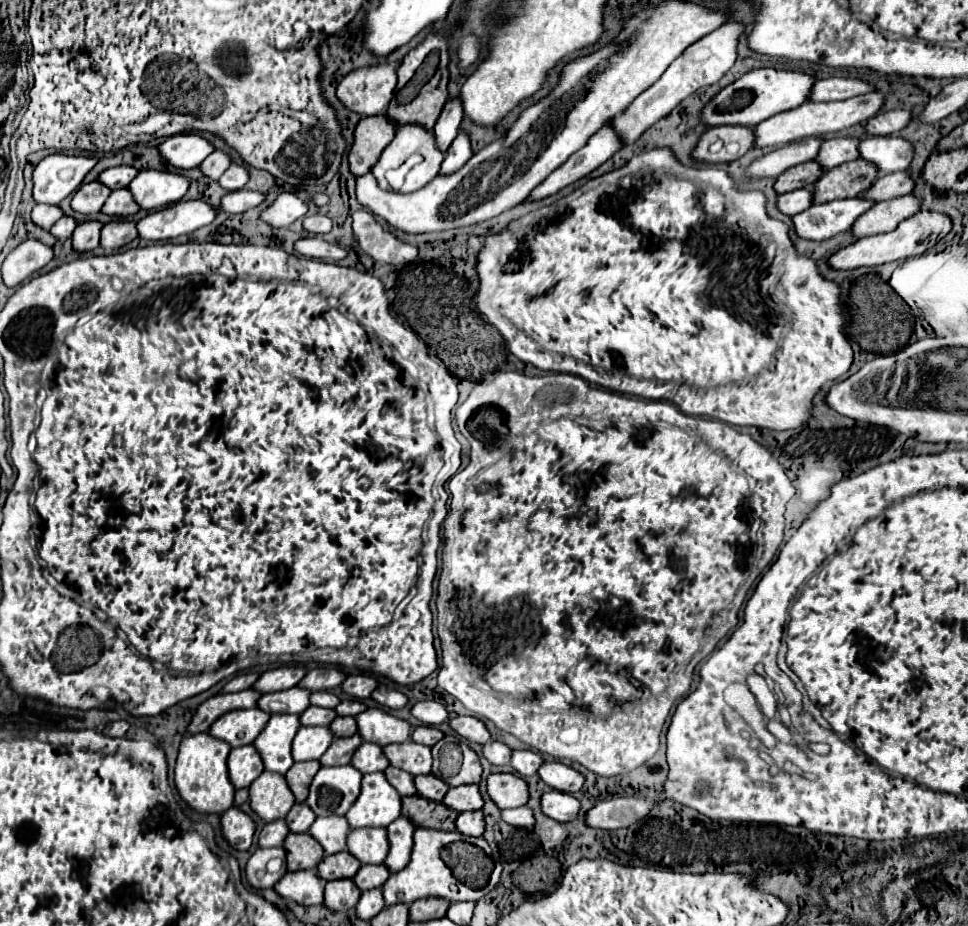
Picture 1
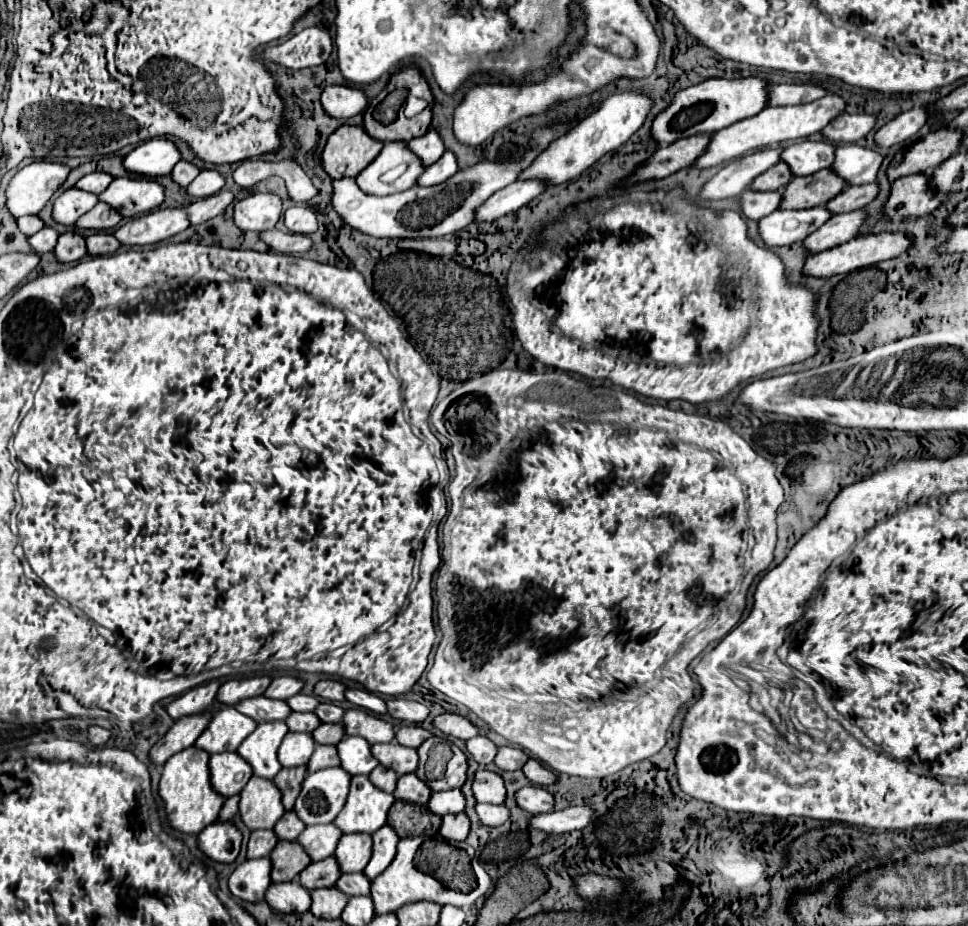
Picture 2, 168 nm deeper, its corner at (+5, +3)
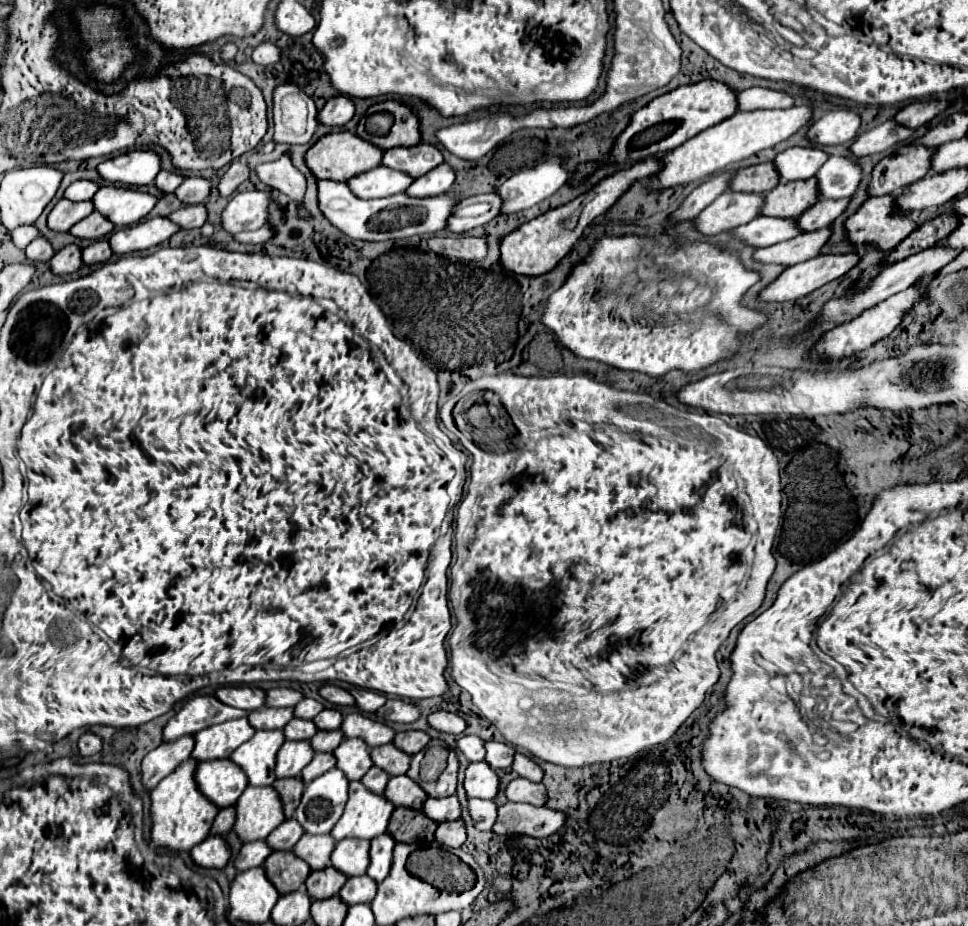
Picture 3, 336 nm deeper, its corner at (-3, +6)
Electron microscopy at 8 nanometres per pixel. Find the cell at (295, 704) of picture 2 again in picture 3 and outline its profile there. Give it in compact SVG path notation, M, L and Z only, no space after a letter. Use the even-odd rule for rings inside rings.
M302 699L294 707L294 717L298 717L298 719L314 719L322 709L324 709L322 703L318 703L314 699Z

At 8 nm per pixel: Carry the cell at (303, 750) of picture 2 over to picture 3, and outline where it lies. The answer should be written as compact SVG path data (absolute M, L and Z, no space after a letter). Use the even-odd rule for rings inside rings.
M286 741L276 755L276 779L298 777L300 771L312 761L312 757L314 751L310 747L310 741Z

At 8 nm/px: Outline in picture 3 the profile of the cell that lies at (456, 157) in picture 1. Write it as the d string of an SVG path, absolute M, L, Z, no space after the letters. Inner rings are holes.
M442 163L434 171L414 179L414 183L404 193L410 197L418 197L418 199L438 197L438 195L448 193L452 183L454 183L454 173L450 171L450 167L446 167L446 163Z

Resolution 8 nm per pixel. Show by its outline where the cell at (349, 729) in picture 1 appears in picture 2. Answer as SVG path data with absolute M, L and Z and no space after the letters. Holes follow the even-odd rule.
M338 722L338 724L320 724L314 732L312 732L314 740L318 744L338 744L342 738L344 738L344 724Z

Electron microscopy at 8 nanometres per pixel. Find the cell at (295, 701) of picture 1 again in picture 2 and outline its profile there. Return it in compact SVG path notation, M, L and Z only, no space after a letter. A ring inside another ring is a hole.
M254 696L246 698L236 706L242 714L254 718L256 722L266 722L266 720L286 720L290 716L290 706L286 700L274 700L266 696Z

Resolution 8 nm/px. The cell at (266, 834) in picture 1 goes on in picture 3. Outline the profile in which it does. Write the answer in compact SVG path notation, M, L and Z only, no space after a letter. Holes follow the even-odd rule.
M266 841L248 843L240 849L238 857L234 859L234 867L236 867L236 871L248 871L248 869L254 869L254 867L260 867L270 853L272 851L268 849Z

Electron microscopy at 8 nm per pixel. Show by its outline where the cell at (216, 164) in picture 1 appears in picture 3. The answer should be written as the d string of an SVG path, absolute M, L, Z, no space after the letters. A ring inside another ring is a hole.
M160 171L154 179L154 185L162 191L162 193L172 193L180 183L184 181L184 177L178 171Z

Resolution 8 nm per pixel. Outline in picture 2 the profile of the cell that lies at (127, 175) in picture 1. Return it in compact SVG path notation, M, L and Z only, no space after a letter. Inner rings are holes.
M90 172L86 174L84 178L78 180L76 188L80 190L86 190L86 192L94 192L94 194L100 194L108 188L108 184L114 180L112 174L106 174L106 172Z

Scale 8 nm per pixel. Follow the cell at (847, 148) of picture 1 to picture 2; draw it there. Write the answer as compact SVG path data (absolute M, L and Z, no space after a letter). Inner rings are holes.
M804 140L788 146L782 152L782 160L790 166L794 176L810 176L822 168L830 168L834 162L836 146L830 142Z

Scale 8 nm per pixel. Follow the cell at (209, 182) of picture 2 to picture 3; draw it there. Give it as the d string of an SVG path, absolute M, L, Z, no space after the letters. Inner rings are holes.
M188 177L184 183L174 191L174 195L184 203L184 205L198 205L204 203L208 193L210 193L212 183L202 177Z

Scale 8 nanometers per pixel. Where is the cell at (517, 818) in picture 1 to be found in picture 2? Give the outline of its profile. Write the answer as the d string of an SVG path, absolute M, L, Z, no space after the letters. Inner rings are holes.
M476 804L476 812L478 812L480 820L488 826L500 826L506 820L510 820L510 810L504 804L500 804L500 806L496 806L496 804Z

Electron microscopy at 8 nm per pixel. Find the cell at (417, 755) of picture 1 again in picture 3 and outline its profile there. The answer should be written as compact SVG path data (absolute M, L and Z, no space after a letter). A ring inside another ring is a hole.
M386 743L370 749L370 757L372 757L372 763L382 771L386 771L388 775L402 775L406 773L406 767L410 767L410 755L406 755L404 751L398 751L394 743Z

